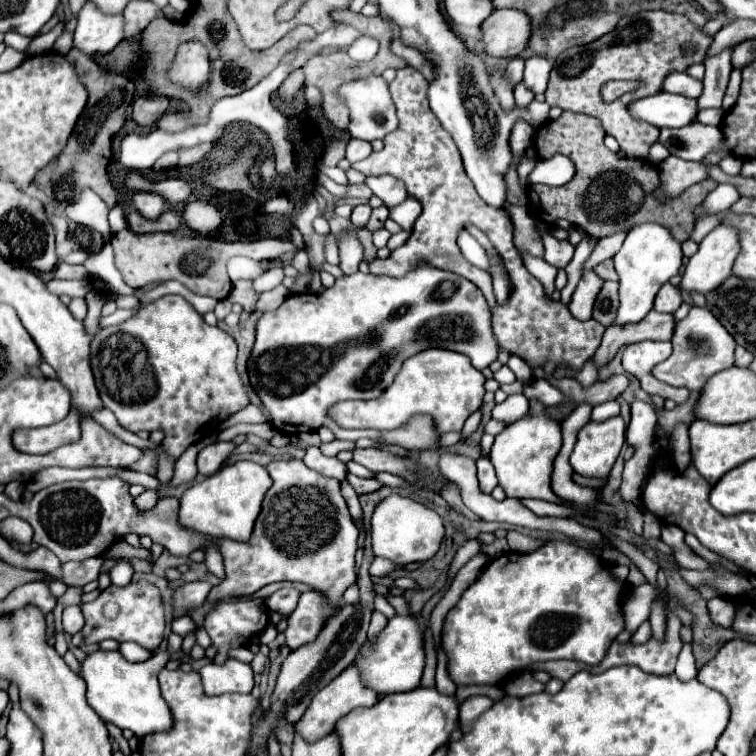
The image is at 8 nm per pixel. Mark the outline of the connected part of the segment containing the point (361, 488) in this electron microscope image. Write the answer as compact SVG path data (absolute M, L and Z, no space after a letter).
M348 473L348 481L352 483L352 487L356 489L358 495L370 493L370 491L376 491L376 489L382 487L382 483L376 481L376 479L362 479L362 477L356 477L356 475L352 475L352 473Z

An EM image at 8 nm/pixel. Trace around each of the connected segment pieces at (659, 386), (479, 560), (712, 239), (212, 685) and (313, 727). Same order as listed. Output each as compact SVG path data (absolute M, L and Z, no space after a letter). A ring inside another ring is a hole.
M640 341L626 345L626 351L622 355L622 367L628 375L636 377L642 385L642 389L648 395L662 395L664 399L672 399L676 403L684 403L688 399L688 389L684 387L672 387L656 377L652 377L652 367L664 359L668 359L672 353L670 341Z
M478 553L476 557L472 557L456 575L450 591L444 595L444 599L436 605L436 609L432 611L432 631L434 631L434 641L436 641L436 647L440 645L440 631L442 631L442 623L444 623L444 617L446 613L460 601L462 593L480 577L480 573L484 571L484 567L488 565L488 555L484 553Z
M720 223L700 241L700 249L690 257L680 287L704 295L714 291L732 275L736 253L740 253L738 231L732 225Z
M228 659L224 665L208 663L200 669L202 685L208 695L250 693L254 687L254 671L248 663Z
M348 667L328 687L324 687L322 691L318 691L314 695L310 707L306 709L302 719L296 723L296 729L306 741L316 741L316 739L322 739L328 733L332 733L338 719L348 715L352 709L356 709L356 707L372 707L376 703L378 703L378 693L372 691L370 687L366 687L366 683L360 679L360 671L356 671L356 667Z

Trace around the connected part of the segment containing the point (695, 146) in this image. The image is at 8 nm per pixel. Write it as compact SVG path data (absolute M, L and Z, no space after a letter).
M688 125L682 129L662 129L658 139L672 155L686 161L700 161L704 155L712 151L720 151L722 147L722 131L720 127L708 125Z

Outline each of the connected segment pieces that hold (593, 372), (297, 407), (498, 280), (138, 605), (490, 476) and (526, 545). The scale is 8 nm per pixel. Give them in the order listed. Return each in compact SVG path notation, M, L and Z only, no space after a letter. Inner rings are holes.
M590 357L590 359L584 363L584 367L578 371L576 381L578 381L582 387L590 387L592 383L598 381L598 369L596 369L596 363L592 363L592 357Z
M420 263L414 271L410 271L408 275L400 277L400 279L394 279L394 277L376 277L376 275L364 275L364 273L354 273L354 275L346 275L342 279L336 279L336 283L326 289L320 295L316 293L306 293L306 295L290 295L286 297L286 301L272 313L264 313L258 321L258 329L256 329L256 343L254 343L254 349L252 349L252 355L250 355L250 361L248 361L248 371L250 371L250 383L254 387L254 391L260 395L264 407L268 409L270 413L270 419L274 421L274 427L286 435L294 435L294 433L300 433L300 431L316 431L318 427L326 425L328 429L334 431L336 439L348 439L348 441L358 441L360 437L370 437L370 439L386 439L388 443L394 443L394 445L400 445L400 447L406 447L406 449L426 449L426 447L434 447L434 443L438 441L438 433L434 429L434 423L432 419L420 415L420 417L414 417L410 419L408 425L404 425L402 429L398 431L356 431L356 429L342 429L336 421L332 421L328 417L328 409L336 403L336 399L376 399L382 395L382 391L386 389L386 371L388 371L388 385L394 381L396 373L400 371L400 365L416 355L418 351L424 351L424 349L432 349L432 347L440 347L440 349L450 349L450 351L456 351L456 353L464 353L470 357L472 365L476 369L484 369L488 367L496 357L498 357L498 343L496 343L496 337L492 333L492 325L490 325L490 309L488 309L488 303L482 295L482 291L470 283L468 279L456 275L456 273L450 273L450 271L442 271L442 269L436 269L436 267L430 267L428 263Z
M490 255L490 263L492 263L492 277L494 277L494 295L496 295L498 305L504 305L508 299L508 279L506 279L502 267L498 265L496 257Z
M146 581L130 583L126 587L110 585L108 589L102 591L102 595L96 601L82 603L82 613L86 617L86 625L72 637L72 643L78 647L84 643L100 643L104 639L116 639L120 643L134 641L154 651L164 639L164 611L160 591L158 587Z
M480 457L476 461L476 465L478 465L478 481L480 481L482 493L492 493L492 489L498 485L498 479L496 479L496 473L494 473L494 467L492 467L490 459Z
M510 531L508 533L508 545L512 551L518 551L518 553L530 553L534 549L538 549L544 541L540 539L534 539L534 537L528 537L528 535L522 535L518 531Z

